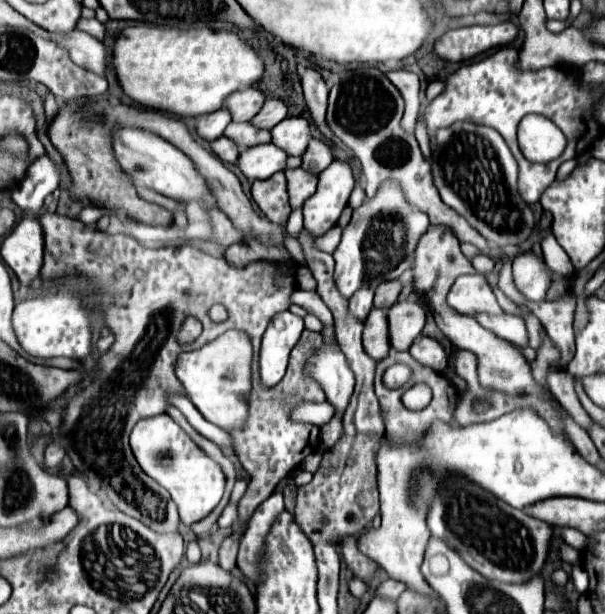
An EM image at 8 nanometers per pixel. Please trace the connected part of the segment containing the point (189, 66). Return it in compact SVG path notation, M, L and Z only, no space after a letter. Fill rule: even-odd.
M157 25L125 27L113 47L113 67L117 81L127 97L147 109L167 111L179 117L197 117L221 109L223 99L229 93L251 87L263 75L263 59L253 51L251 45L229 31L213 31L209 27L193 27L187 31L179 27Z

